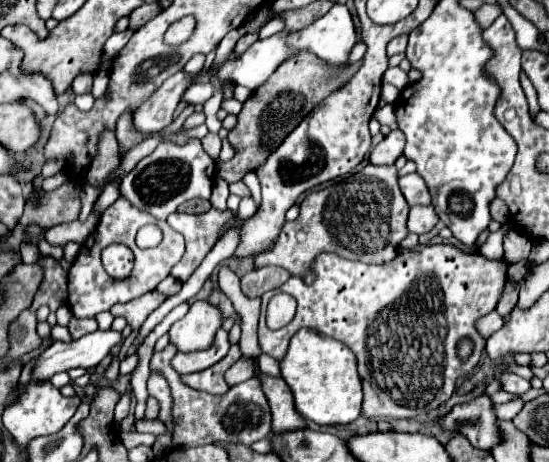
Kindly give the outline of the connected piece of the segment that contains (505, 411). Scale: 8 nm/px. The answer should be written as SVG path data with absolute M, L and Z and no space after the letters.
M515 399L515 401L509 401L509 403L497 403L497 405L493 405L493 413L497 417L509 417L509 421L511 421L519 413L521 407L523 407L523 401Z

